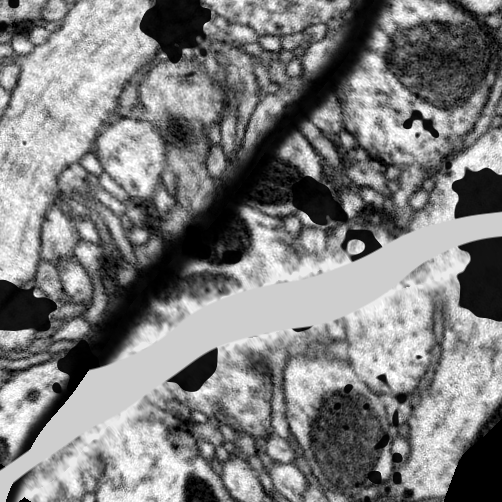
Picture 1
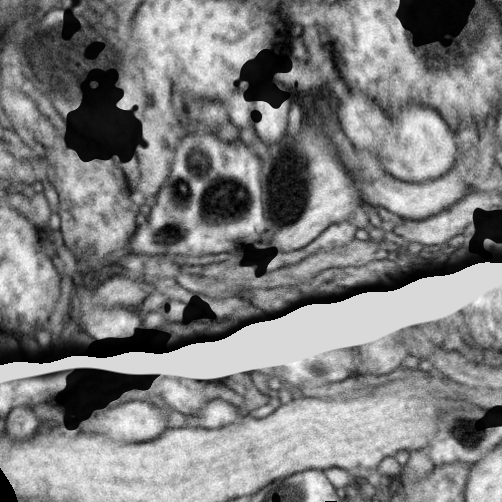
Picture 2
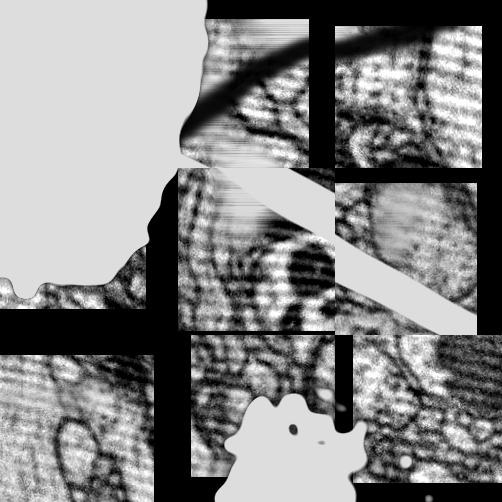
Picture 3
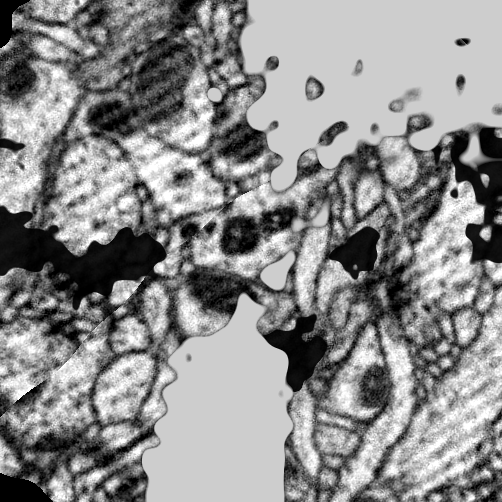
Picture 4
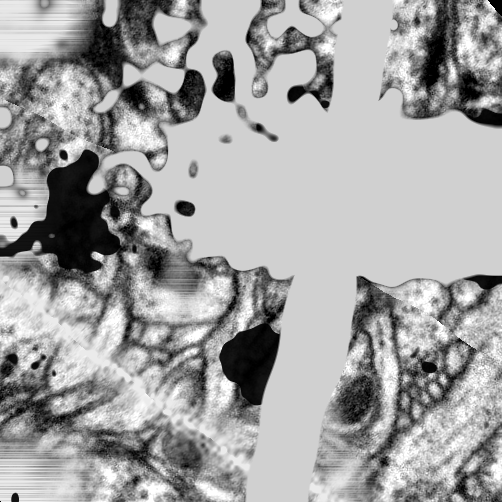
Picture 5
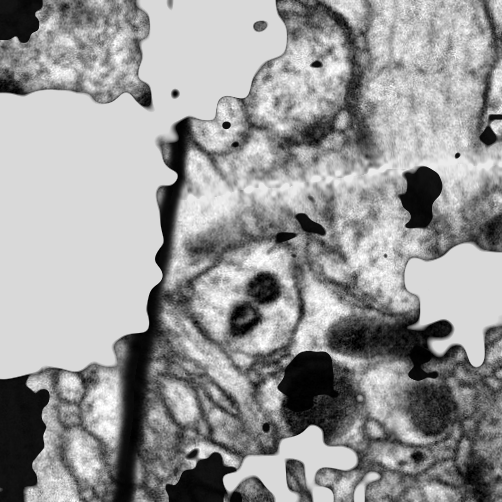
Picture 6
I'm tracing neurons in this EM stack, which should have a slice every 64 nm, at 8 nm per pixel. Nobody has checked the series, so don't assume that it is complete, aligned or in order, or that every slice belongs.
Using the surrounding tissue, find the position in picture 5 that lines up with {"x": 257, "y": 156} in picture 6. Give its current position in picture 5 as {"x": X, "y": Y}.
{"x": 73, "y": 293}

